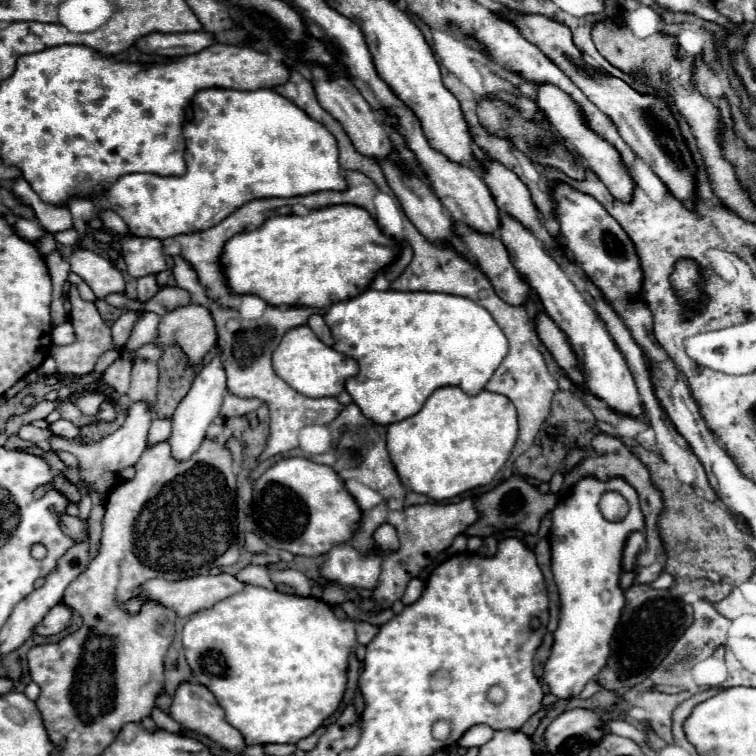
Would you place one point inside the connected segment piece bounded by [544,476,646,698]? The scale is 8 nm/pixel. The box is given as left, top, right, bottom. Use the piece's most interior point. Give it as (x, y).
(587, 549)

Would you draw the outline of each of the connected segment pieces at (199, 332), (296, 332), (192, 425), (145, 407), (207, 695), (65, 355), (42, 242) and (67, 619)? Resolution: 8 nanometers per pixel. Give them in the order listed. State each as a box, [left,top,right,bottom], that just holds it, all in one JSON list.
[[156,304,218,364],[272,326,358,398],[168,354,228,460],[80,402,154,496],[168,682,248,754],[52,288,112,372],[34,230,58,256],[36,604,72,636]]

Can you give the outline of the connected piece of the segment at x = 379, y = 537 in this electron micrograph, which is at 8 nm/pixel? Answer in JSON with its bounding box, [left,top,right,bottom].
[374,524,398,550]

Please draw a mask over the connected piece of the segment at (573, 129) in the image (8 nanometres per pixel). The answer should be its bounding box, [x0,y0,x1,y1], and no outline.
[534,84,634,202]

